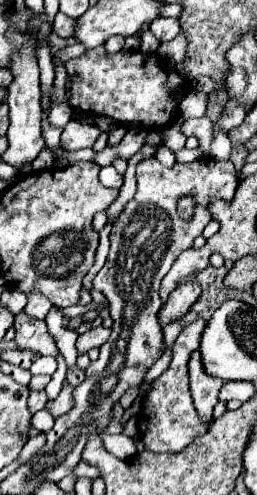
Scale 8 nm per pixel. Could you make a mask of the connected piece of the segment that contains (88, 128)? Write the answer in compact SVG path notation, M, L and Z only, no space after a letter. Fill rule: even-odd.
M71 120L63 128L61 144L65 150L81 150L81 148L91 148L97 138L99 138L99 128L95 124Z

